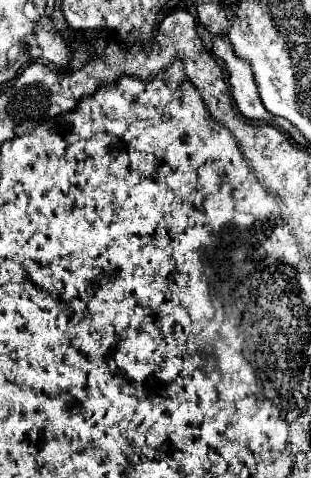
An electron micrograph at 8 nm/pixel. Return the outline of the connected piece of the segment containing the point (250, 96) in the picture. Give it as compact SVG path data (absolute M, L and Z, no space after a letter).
M247 61L245 63L225 63L225 65L227 65L227 71L229 71L229 83L231 83L231 89L233 89L233 99L235 99L237 107L239 107L239 111L247 119L267 121L267 123L275 121L273 125L283 127L285 119L271 117L267 113L267 109L263 107L263 103L259 99L259 93L257 93L255 79L253 79L251 65Z

